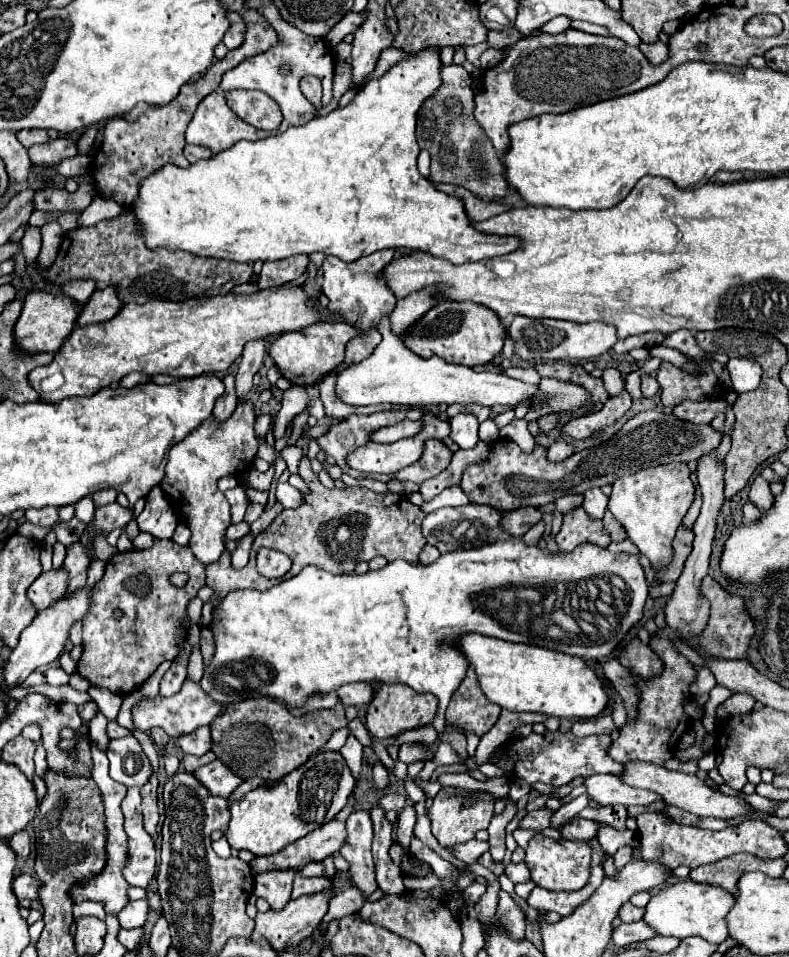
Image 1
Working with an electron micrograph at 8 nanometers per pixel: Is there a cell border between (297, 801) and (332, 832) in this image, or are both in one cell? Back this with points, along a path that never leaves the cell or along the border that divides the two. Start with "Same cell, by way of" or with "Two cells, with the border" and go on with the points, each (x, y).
Two cells, with the border (274, 854), (283, 850), (288, 844), (299, 841), (300, 838), (309, 834), (312, 830), (316, 830), (316, 828), (320, 828), (320, 826), (334, 819)

